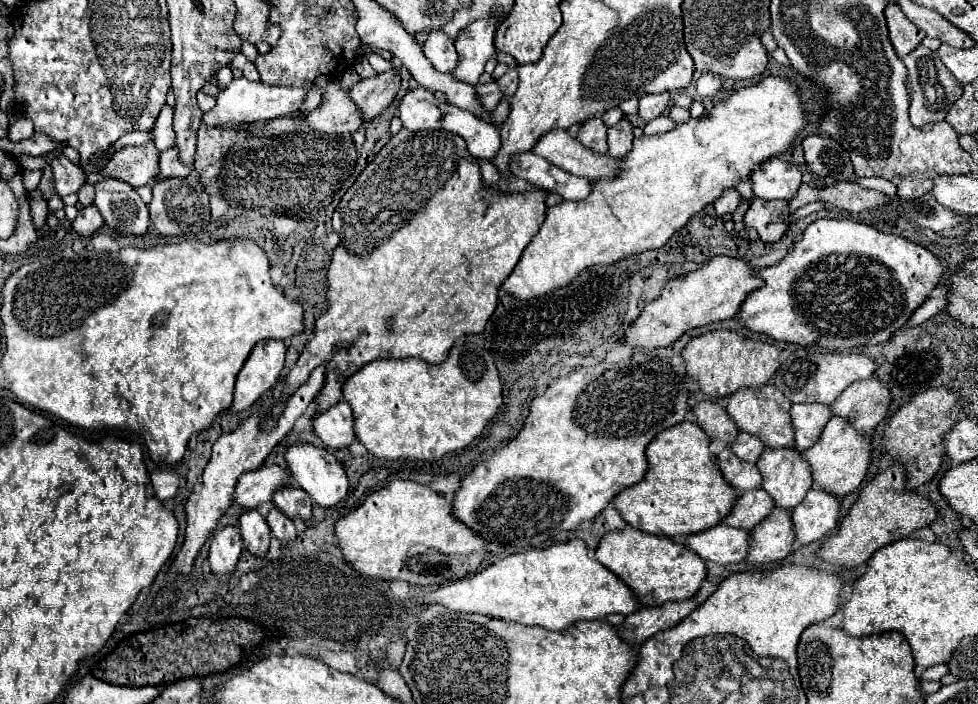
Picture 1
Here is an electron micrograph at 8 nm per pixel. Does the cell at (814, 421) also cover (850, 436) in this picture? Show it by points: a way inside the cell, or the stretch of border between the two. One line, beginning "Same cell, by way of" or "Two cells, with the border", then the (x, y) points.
Two cells, with the border (803, 453), (805, 450), (812, 448), (813, 444), (816, 444), (821, 439), (822, 431), (825, 429), (827, 422), (829, 422), (829, 420), (834, 415)

